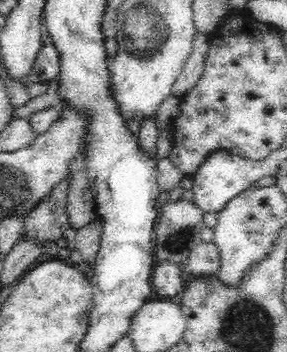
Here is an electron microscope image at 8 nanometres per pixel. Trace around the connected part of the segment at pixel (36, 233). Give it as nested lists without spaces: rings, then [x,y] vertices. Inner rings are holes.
[[[66,179],[66,182],[54,187],[52,195],[24,217],[22,239],[30,240],[32,244],[38,244],[45,249],[48,243],[62,238],[64,229],[69,227],[66,213],[68,181]]]

